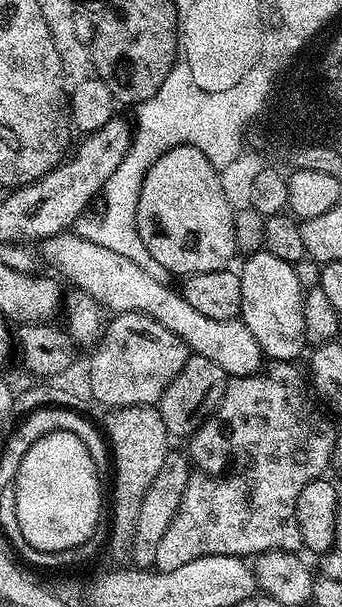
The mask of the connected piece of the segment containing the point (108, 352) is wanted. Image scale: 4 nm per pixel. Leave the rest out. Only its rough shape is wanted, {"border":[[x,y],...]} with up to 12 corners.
{"border":[[140,312],[106,321],[91,356],[104,409],[158,405],[185,366],[177,334]]}

